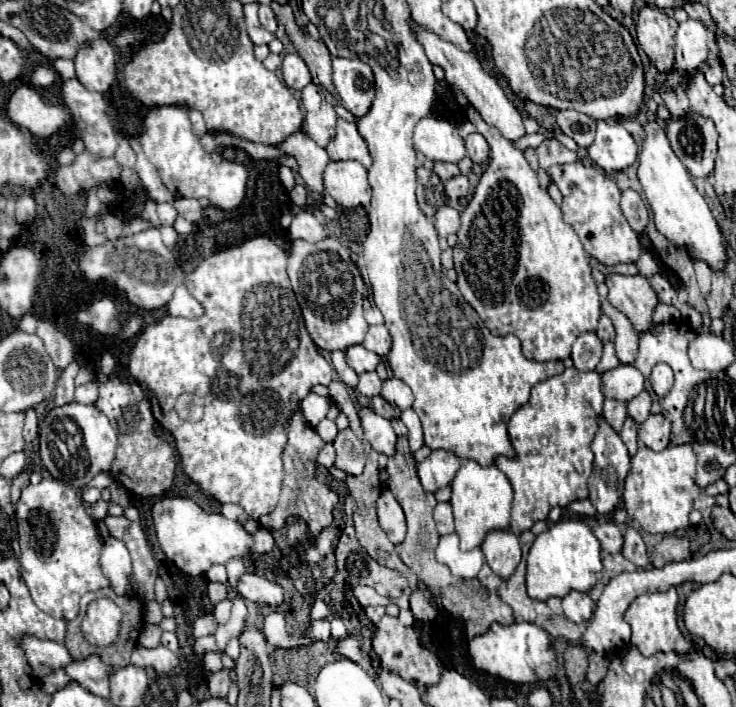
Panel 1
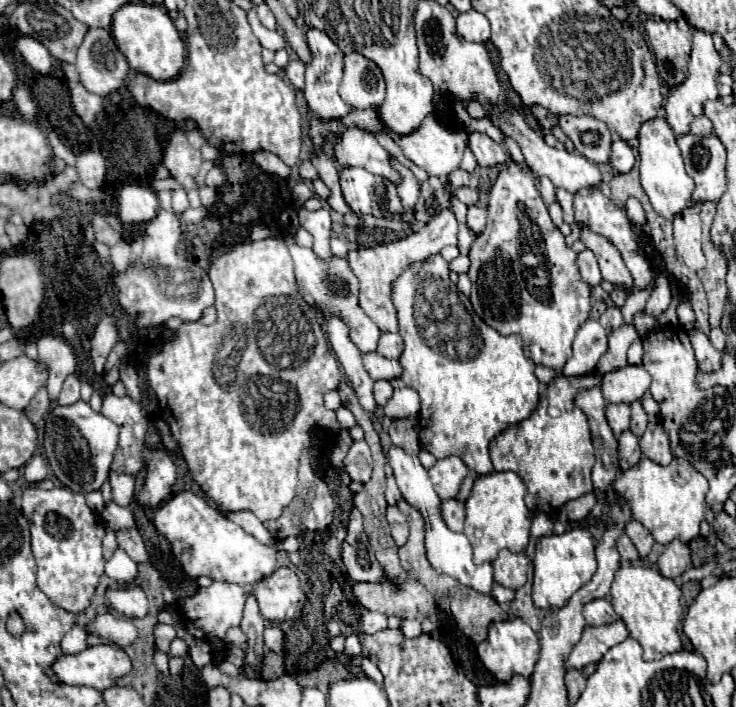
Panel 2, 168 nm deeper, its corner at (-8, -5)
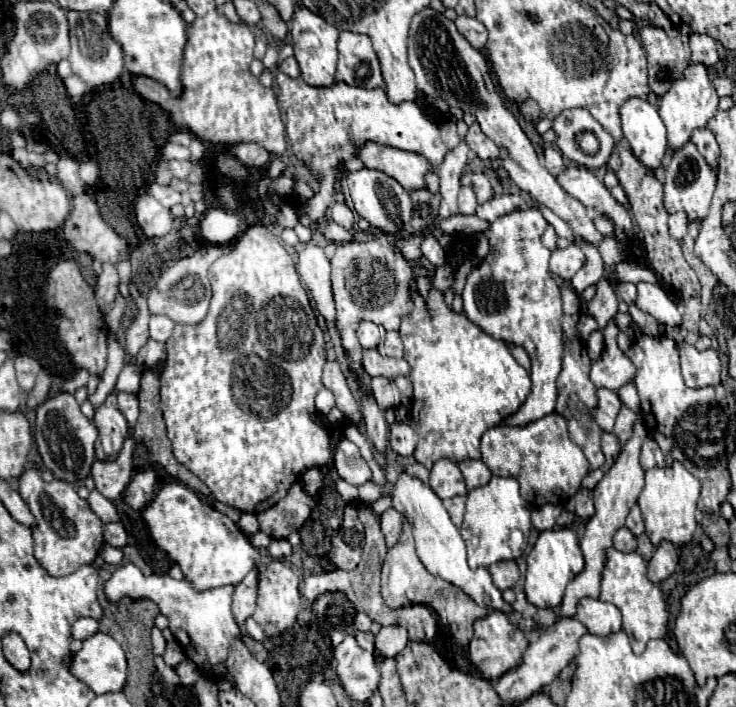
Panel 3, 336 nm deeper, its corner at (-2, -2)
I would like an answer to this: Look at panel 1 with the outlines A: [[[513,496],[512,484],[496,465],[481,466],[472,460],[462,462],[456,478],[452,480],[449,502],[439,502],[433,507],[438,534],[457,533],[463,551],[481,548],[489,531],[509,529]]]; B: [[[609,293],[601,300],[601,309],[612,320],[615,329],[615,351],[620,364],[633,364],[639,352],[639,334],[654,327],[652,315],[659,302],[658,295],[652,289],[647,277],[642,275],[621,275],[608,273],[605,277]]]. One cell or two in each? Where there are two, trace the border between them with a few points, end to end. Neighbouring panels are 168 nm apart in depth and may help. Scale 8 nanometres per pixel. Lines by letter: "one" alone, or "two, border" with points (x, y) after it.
A: two, border (449, 502), (452, 509), (455, 531)
B: two, border (606, 300), (617, 308), (639, 333)

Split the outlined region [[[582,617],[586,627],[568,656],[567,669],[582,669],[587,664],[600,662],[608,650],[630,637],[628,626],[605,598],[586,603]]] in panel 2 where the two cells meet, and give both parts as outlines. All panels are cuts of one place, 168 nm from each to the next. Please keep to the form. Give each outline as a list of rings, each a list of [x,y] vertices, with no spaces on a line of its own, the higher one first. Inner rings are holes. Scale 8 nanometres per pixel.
[[[601,597],[591,600],[584,605],[582,617],[587,627],[597,627],[611,624],[611,622],[619,618],[619,615],[614,611],[612,603]]]
[[[622,617],[611,624],[597,627],[584,627],[582,637],[568,656],[567,669],[582,669],[590,663],[598,663],[608,650],[630,637],[628,626]]]

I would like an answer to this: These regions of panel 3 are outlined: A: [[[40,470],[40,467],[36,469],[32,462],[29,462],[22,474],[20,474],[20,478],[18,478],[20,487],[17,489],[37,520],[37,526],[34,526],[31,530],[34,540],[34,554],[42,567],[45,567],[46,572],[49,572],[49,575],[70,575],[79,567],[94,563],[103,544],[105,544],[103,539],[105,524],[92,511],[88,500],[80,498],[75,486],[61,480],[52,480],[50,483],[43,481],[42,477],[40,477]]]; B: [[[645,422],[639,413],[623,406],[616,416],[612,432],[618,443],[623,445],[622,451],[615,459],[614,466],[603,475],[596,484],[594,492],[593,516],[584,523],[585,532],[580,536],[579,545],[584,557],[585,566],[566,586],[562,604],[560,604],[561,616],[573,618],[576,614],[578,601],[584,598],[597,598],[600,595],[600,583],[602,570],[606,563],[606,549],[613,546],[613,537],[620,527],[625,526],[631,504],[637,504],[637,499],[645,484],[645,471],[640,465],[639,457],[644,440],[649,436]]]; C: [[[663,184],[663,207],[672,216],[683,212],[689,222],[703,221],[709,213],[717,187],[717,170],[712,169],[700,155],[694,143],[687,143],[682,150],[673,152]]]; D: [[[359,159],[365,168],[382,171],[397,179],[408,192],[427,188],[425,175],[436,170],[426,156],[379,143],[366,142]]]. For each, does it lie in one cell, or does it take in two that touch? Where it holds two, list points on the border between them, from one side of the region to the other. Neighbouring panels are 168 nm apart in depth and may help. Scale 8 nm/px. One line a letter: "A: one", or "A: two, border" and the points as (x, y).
A: one
B: two, border (639, 416), (633, 423), (629, 437), (623, 445)
C: one
D: one

